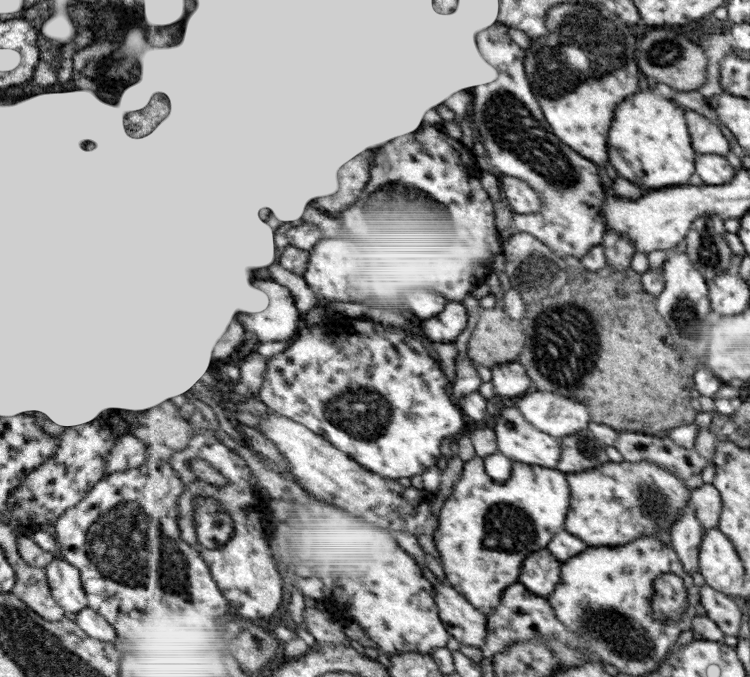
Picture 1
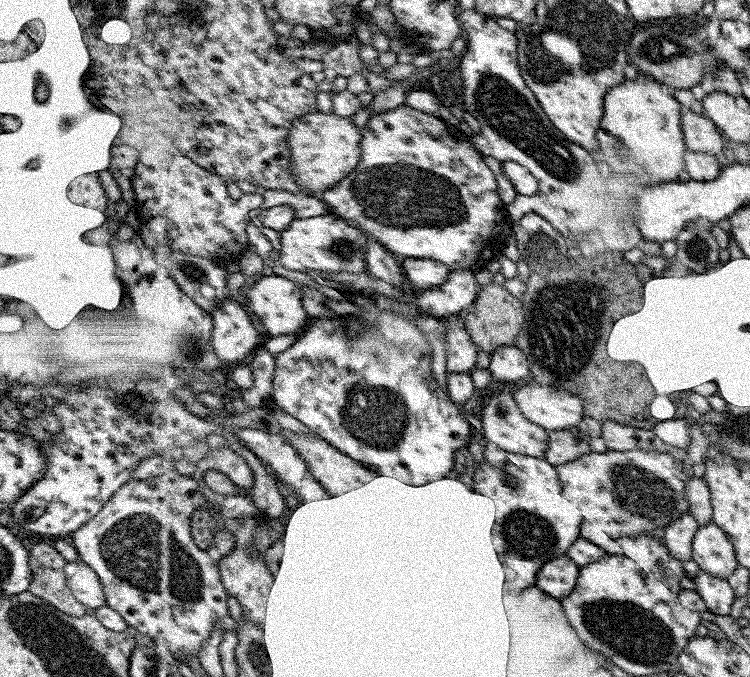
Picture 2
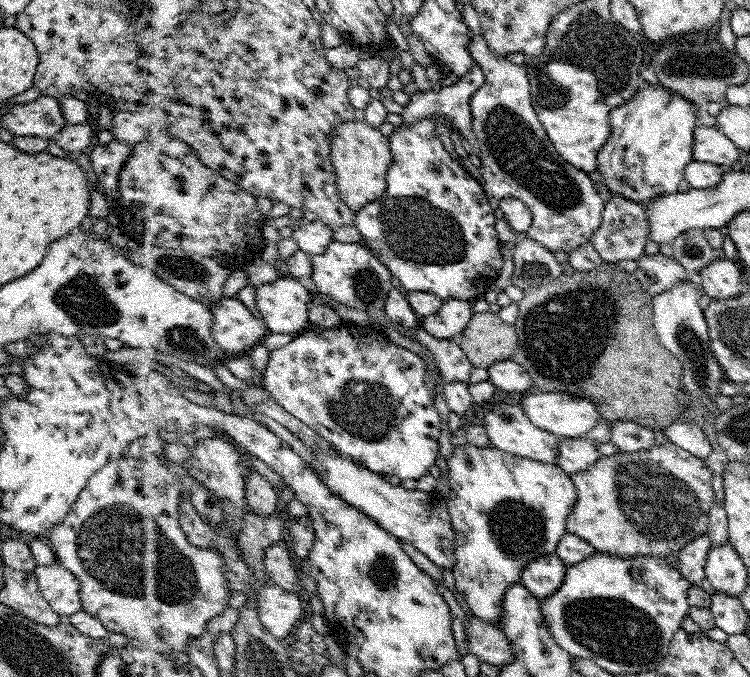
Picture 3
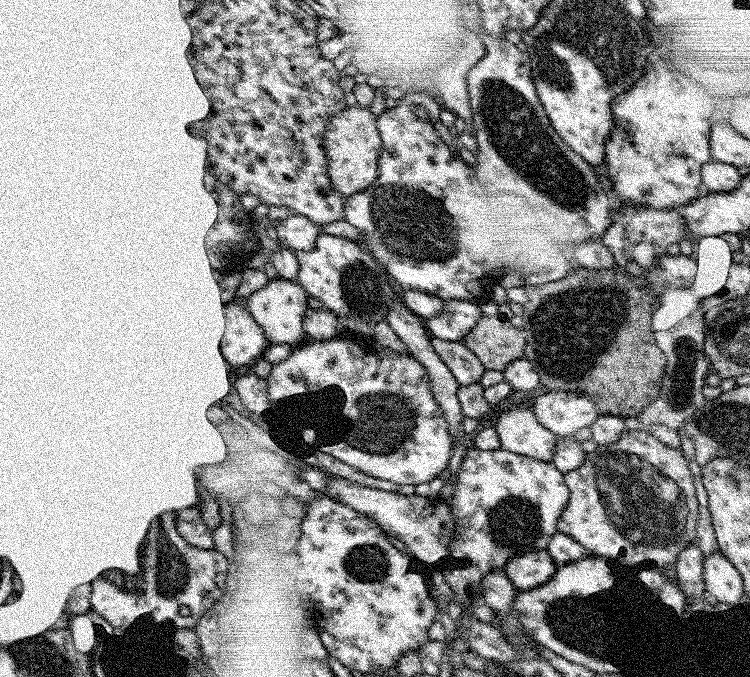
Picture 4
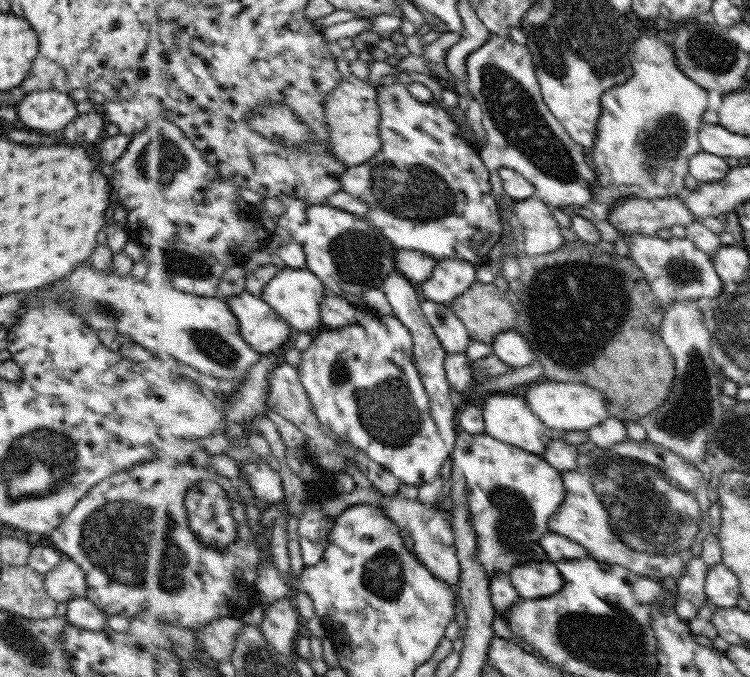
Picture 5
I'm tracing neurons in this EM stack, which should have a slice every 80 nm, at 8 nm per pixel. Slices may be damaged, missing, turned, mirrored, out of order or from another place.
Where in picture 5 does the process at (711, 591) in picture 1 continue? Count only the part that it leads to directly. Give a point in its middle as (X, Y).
(740, 627)

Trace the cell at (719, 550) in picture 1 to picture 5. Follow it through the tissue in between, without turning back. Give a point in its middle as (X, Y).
(724, 587)

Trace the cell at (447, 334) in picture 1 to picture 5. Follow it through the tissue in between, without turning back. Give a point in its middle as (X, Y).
(452, 278)

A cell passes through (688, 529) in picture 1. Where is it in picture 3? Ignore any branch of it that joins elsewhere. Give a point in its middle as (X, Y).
(694, 557)

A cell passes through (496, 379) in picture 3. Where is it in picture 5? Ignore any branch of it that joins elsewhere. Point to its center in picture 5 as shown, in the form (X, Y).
(514, 348)

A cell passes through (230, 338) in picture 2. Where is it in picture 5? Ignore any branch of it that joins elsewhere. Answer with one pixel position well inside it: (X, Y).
(264, 328)

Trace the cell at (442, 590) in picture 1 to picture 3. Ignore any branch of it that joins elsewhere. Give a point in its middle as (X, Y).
(488, 642)

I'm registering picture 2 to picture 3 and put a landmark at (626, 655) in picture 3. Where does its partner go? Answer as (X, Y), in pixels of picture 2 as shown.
(640, 655)

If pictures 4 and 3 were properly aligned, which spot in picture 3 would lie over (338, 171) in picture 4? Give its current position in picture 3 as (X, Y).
(354, 181)

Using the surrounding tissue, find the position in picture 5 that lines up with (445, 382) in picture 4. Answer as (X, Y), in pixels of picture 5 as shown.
(430, 350)

